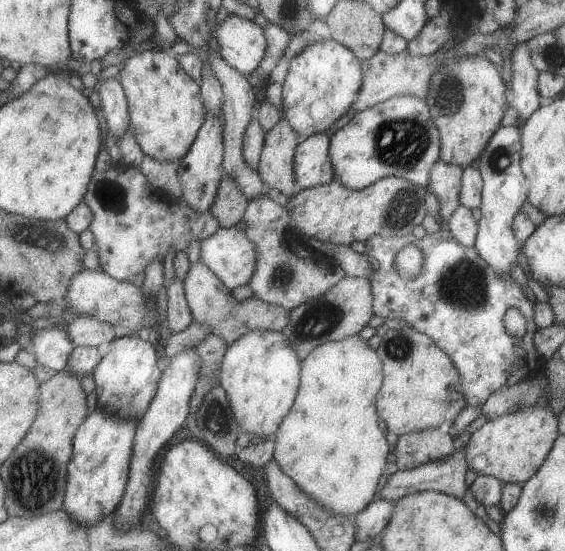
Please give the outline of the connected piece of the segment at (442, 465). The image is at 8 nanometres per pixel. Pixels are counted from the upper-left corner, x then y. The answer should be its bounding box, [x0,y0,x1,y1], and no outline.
[380,445,469,503]

